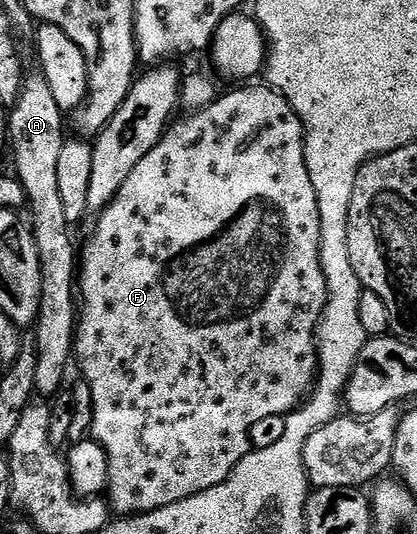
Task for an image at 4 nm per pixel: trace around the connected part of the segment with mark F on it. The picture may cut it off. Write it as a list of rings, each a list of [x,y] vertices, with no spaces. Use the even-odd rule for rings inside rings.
[[[249,83],[249,84],[246,84],[246,85],[245,85],[245,86],[244,86],[244,87],[233,87],[233,88],[230,88],[230,89],[233,89],[233,90],[231,90],[231,91],[230,91],[230,93],[225,93],[225,92],[222,92],[222,93],[221,93],[221,94],[220,94],[220,96],[218,96],[218,98],[217,98],[217,100],[216,100],[216,101],[213,101],[213,102],[212,102],[212,103],[211,103],[211,104],[210,104],[210,105],[208,105],[208,107],[206,107],[206,109],[198,109],[198,110],[196,110],[196,111],[193,111],[193,112],[190,112],[190,113],[189,113],[189,114],[188,114],[188,115],[185,115],[185,116],[189,116],[189,117],[185,117],[185,118],[183,118],[183,119],[182,119],[182,121],[181,121],[181,122],[179,122],[179,121],[180,121],[180,120],[178,120],[178,121],[177,121],[177,122],[176,122],[176,123],[173,123],[173,124],[170,124],[170,126],[169,126],[169,128],[168,128],[168,129],[166,129],[166,131],[165,131],[165,134],[163,134],[163,135],[162,135],[162,137],[161,137],[161,141],[160,141],[160,142],[159,142],[159,144],[158,144],[158,145],[157,145],[157,146],[155,146],[155,148],[154,148],[154,149],[152,149],[152,150],[151,150],[151,151],[147,151],[147,156],[146,156],[146,157],[144,157],[144,158],[143,158],[143,160],[142,160],[142,161],[140,161],[140,162],[139,162],[139,164],[137,164],[137,165],[136,165],[136,167],[135,167],[135,171],[131,171],[131,176],[129,176],[129,177],[128,177],[128,179],[127,179],[127,183],[123,183],[123,187],[119,187],[119,195],[115,195],[115,199],[111,199],[111,203],[110,203],[110,204],[109,204],[109,206],[107,206],[107,208],[105,208],[105,209],[103,209],[103,210],[101,210],[101,212],[100,212],[100,214],[99,214],[99,216],[98,216],[98,217],[97,217],[97,218],[96,218],[96,221],[97,221],[97,220],[98,220],[98,221],[97,221],[97,226],[95,226],[95,227],[94,227],[94,229],[93,229],[93,234],[91,234],[91,235],[90,235],[90,237],[89,237],[89,242],[87,242],[87,243],[86,243],[86,245],[85,245],[85,249],[84,249],[84,245],[83,245],[83,248],[82,248],[82,249],[81,249],[81,250],[80,250],[80,253],[79,253],[79,320],[78,320],[78,323],[77,323],[77,335],[76,335],[76,338],[75,338],[75,365],[78,365],[78,367],[79,367],[79,368],[81,368],[81,373],[80,373],[80,376],[81,376],[81,377],[82,377],[82,378],[83,378],[83,379],[84,379],[84,381],[86,381],[86,382],[87,382],[87,384],[88,384],[88,385],[89,385],[89,386],[90,386],[90,387],[91,387],[91,395],[92,395],[92,396],[93,396],[93,427],[92,427],[92,430],[91,430],[91,437],[92,437],[92,440],[95,440],[95,441],[97,441],[97,442],[98,442],[98,443],[100,443],[100,445],[101,445],[101,446],[102,446],[102,447],[103,447],[103,451],[107,451],[107,463],[108,463],[108,464],[109,464],[109,487],[108,487],[108,490],[107,490],[107,501],[108,501],[108,504],[109,504],[109,505],[110,505],[110,506],[111,506],[111,509],[112,509],[112,512],[113,512],[113,513],[114,513],[114,514],[117,514],[117,515],[120,515],[120,516],[121,516],[121,517],[122,517],[122,518],[126,518],[126,517],[136,517],[136,516],[137,516],[137,514],[138,514],[138,513],[150,513],[150,512],[151,512],[151,511],[155,511],[155,510],[156,510],[156,509],[158,509],[158,508],[159,508],[159,507],[167,507],[167,506],[168,506],[168,505],[170,505],[170,504],[171,504],[171,503],[179,503],[179,499],[191,499],[191,495],[199,495],[199,494],[200,494],[200,493],[202,493],[202,492],[203,492],[203,491],[207,491],[207,490],[208,490],[208,489],[210,489],[210,488],[211,488],[211,487],[215,487],[215,486],[216,486],[216,485],[218,485],[218,484],[219,484],[219,483],[223,483],[223,479],[227,479],[227,475],[231,475],[231,471],[235,471],[235,467],[236,467],[236,466],[237,466],[237,465],[238,465],[238,463],[240,463],[240,462],[241,462],[241,461],[242,461],[242,459],[244,459],[244,458],[245,458],[245,456],[246,456],[246,455],[247,455],[247,454],[249,454],[249,453],[250,453],[250,452],[251,452],[251,444],[250,444],[250,445],[249,445],[249,436],[251,436],[251,435],[252,435],[252,433],[253,433],[253,428],[255,428],[255,427],[256,427],[256,425],[261,425],[261,424],[263,424],[263,423],[264,423],[264,421],[269,421],[269,420],[271,420],[271,419],[272,419],[272,417],[278,417],[278,419],[281,419],[281,418],[284,418],[284,417],[285,417],[285,416],[286,416],[286,415],[288,415],[288,414],[290,414],[290,413],[292,413],[292,412],[294,412],[294,410],[296,410],[296,409],[297,409],[297,408],[298,408],[298,406],[300,406],[300,405],[301,405],[301,404],[302,404],[302,402],[304,402],[304,401],[305,401],[305,400],[306,400],[306,398],[308,398],[308,396],[309,396],[309,394],[310,394],[310,393],[312,393],[312,392],[313,392],[313,386],[314,386],[314,384],[315,384],[315,382],[316,382],[316,379],[317,379],[317,370],[318,370],[318,368],[319,368],[319,366],[318,366],[318,363],[317,363],[317,327],[318,327],[318,325],[320,325],[320,324],[321,324],[321,316],[322,316],[322,315],[323,315],[323,311],[324,311],[324,310],[325,310],[325,305],[326,305],[326,304],[327,304],[327,303],[328,303],[328,301],[329,301],[329,288],[328,288],[328,287],[327,287],[327,279],[326,279],[326,278],[325,278],[325,276],[324,276],[324,275],[323,275],[323,267],[322,267],[322,266],[321,266],[321,224],[320,224],[320,223],[319,223],[319,201],[318,201],[318,200],[317,200],[317,199],[315,199],[315,187],[311,187],[311,175],[310,175],[310,174],[309,174],[309,172],[308,172],[308,171],[307,171],[307,163],[306,163],[306,162],[305,162],[305,127],[304,127],[304,125],[302,125],[302,123],[301,123],[301,116],[299,116],[299,114],[297,114],[297,112],[295,112],[295,110],[294,110],[294,109],[293,109],[293,108],[292,108],[292,107],[291,107],[291,103],[287,103],[287,99],[286,99],[286,98],[285,98],[285,97],[284,97],[284,95],[283,95],[283,94],[281,94],[281,93],[276,93],[276,92],[275,92],[275,90],[274,90],[274,89],[271,89],[271,88],[269,88],[269,86],[268,86],[268,84],[265,84],[265,83],[260,83],[260,84],[261,84],[261,85],[253,85],[253,84],[257,84],[257,83]]]

